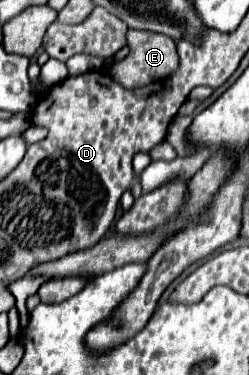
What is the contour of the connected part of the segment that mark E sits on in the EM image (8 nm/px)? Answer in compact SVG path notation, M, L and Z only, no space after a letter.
M129 30L127 46L131 50L129 56L125 60L113 64L113 68L111 68L111 78L125 88L139 88L145 84L165 80L177 70L175 42L165 36L157 36L147 30Z

